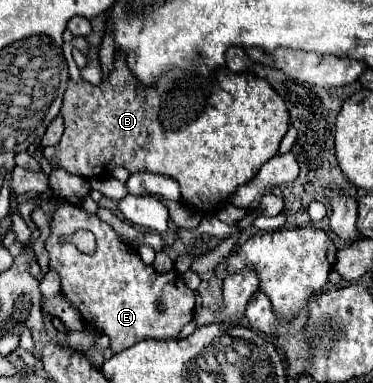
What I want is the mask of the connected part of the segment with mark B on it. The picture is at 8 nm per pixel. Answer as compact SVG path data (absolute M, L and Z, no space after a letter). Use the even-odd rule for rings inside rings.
M118 52L114 54L112 72L104 76L100 86L92 86L86 80L70 80L60 114L66 132L58 144L44 148L48 160L56 156L60 168L82 178L106 178L114 166L124 166L128 172L146 170L164 174L180 184L182 200L198 212L216 210L238 186L250 182L262 164L278 152L280 140L290 124L284 100L254 72L234 74L222 66L214 76L206 78L188 70L168 70L154 86L142 86L126 66L126 58Z

